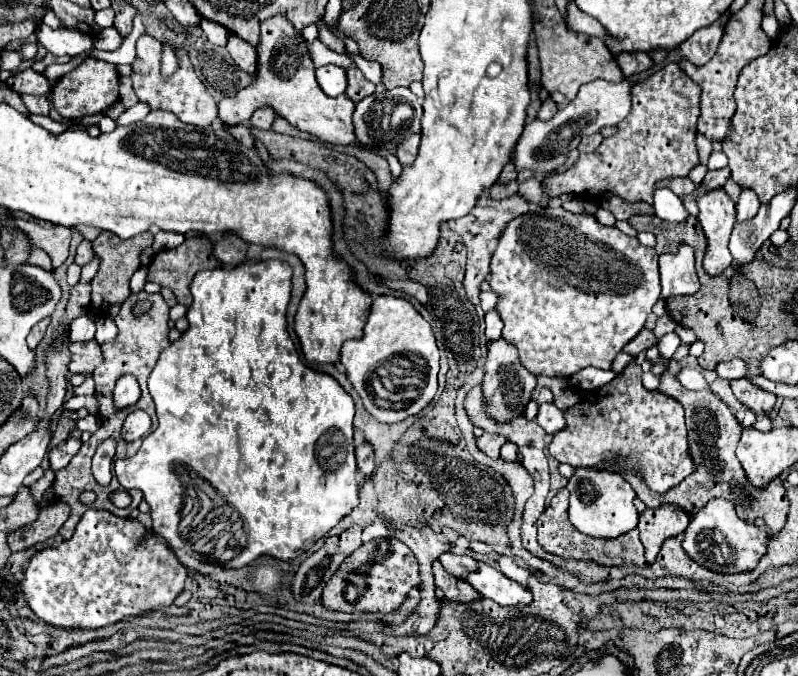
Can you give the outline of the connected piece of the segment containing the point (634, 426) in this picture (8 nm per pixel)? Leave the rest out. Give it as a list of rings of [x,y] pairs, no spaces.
[[[632,360],[612,382],[596,392],[580,392],[580,402],[564,410],[566,428],[554,434],[548,450],[572,468],[592,468],[604,462],[642,474],[654,492],[666,492],[696,468],[688,452],[684,408],[664,392],[642,386],[642,368]]]

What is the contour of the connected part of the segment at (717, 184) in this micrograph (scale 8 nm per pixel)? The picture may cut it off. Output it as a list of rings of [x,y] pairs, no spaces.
[[[722,168],[722,170],[708,170],[708,174],[706,174],[702,186],[704,186],[706,190],[722,188],[724,182],[728,180],[728,176],[730,176],[730,170],[728,170],[728,168]]]

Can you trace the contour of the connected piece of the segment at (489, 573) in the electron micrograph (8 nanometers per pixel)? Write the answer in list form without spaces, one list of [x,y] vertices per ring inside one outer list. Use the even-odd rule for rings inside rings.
[[[478,562],[478,570],[468,572],[464,578],[472,584],[482,596],[498,602],[500,606],[516,606],[516,604],[530,604],[532,594],[528,588],[520,586],[518,582],[504,576],[492,564]]]

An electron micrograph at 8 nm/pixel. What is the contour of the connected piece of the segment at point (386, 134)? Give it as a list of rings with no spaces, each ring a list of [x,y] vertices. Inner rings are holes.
[[[408,88],[374,92],[372,96],[366,96],[356,104],[356,110],[352,116],[354,136],[358,144],[364,148],[394,152],[394,148],[398,148],[398,144],[406,140],[406,136],[420,134],[420,116],[422,116],[420,98],[414,96]]]

